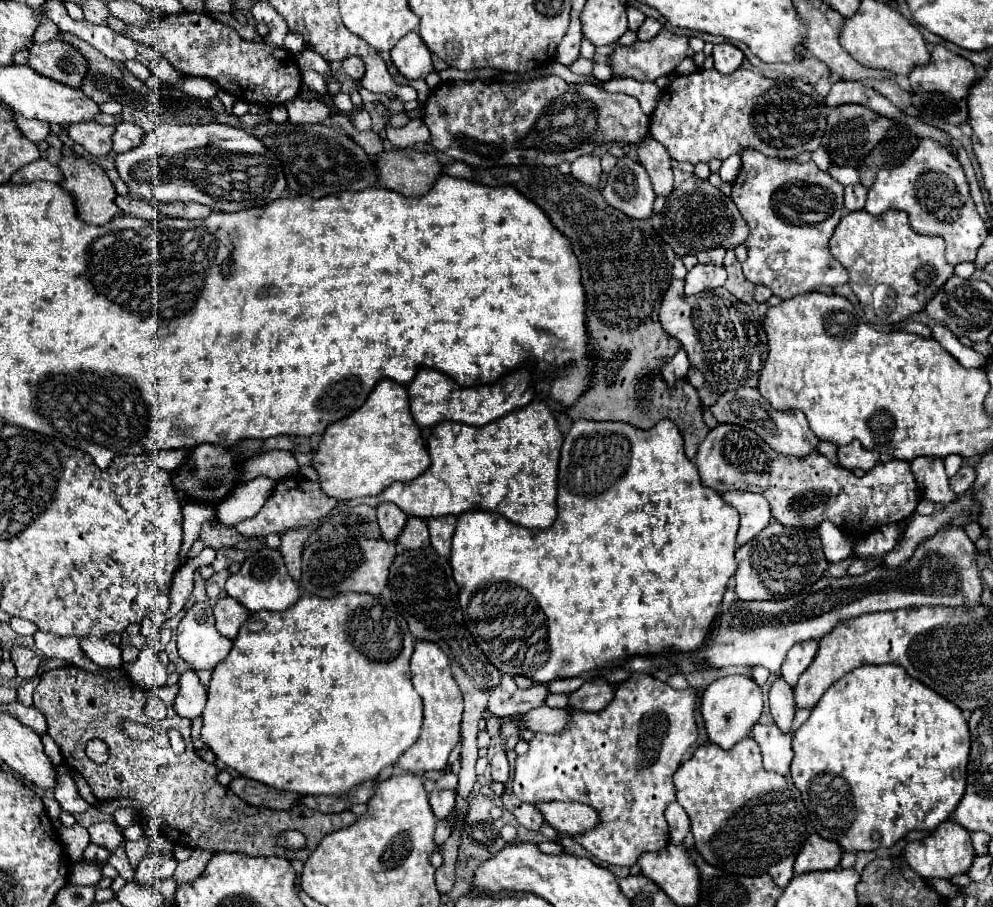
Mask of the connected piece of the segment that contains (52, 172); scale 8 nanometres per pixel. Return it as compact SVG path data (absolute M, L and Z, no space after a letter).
M37 159L35 163L29 163L27 167L21 167L19 171L15 171L15 175L11 175L11 183L17 183L17 181L53 181L53 183L61 183L63 175L61 175L57 165L53 165L45 159Z

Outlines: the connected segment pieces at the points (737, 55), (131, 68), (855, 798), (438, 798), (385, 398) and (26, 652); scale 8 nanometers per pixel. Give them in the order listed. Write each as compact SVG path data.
M721 43L713 47L713 59L715 59L715 69L723 75L729 75L741 67L743 53L731 43Z
M127 61L125 63L125 67L127 67L127 71L129 73L133 73L139 81L145 81L149 75L151 75L151 71L143 65L143 63L135 63L135 61Z
M863 665L829 687L829 691L813 707L811 717L793 733L793 751L795 751L795 757L791 763L791 779L793 779L795 787L801 791L803 803L811 815L815 831L823 839L837 841L843 851L875 851L879 847L893 847L909 831L921 831L921 829L929 831L929 829L935 829L939 823L947 821L947 817L955 811L955 807L959 805L959 801L965 793L971 735L969 735L969 727L967 727L967 721L963 719L961 709L955 707L951 701L943 699L939 693L925 687L923 683L919 683L917 679L911 679L903 667L899 667L899 665Z
M443 789L443 791L431 791L429 801L433 807L433 813L437 819L447 819L455 807L455 789Z
M381 379L361 409L357 409L347 419L341 419L327 427L319 443L319 449L315 453L313 467L319 473L319 483L325 495L335 497L339 501L351 501L357 497L377 495L395 481L403 481L403 483L413 481L417 475L421 475L431 465L429 461L431 459L421 439L421 429L415 425L413 415L411 415L407 387L401 383L395 383L393 379Z
M13 647L11 649L11 659L15 663L17 675L23 677L23 679L31 679L37 673L37 667L41 663L39 657L31 649L25 649L25 647Z

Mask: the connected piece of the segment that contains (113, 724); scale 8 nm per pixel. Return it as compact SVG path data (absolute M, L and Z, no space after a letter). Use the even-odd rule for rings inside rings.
M67 665L61 669L51 669L45 671L41 675L41 683L35 689L35 707L39 707L45 713L47 719L47 733L57 741L57 745L61 747L63 759L65 763L79 771L87 783L91 785L93 793L97 799L105 801L105 799L121 799L121 797L129 797L135 801L137 807L141 807L141 821L145 823L149 817L155 819L157 823L157 833L167 837L169 841L173 841L175 845L187 845L193 849L205 849L205 851L237 851L237 853L245 853L251 857L257 855L279 855L279 857L287 857L287 859L301 859L305 861L311 851L319 845L319 841L329 833L329 831L337 831L343 829L351 823L355 823L357 815L351 811L343 811L343 813L321 813L315 809L309 809L307 805L295 805L289 811L275 811L275 809L265 809L265 807L255 807L249 803L243 803L243 799L239 799L229 787L223 787L221 783L217 783L215 775L217 775L217 767L211 763L205 763L193 749L191 743L191 721L179 717L173 711L173 699L177 695L177 685L171 687L159 687L159 689L141 689L135 687L131 683L129 677L123 679L105 679L101 675L83 671L75 665ZM123 721L137 721L137 723L145 723L149 725L149 729L155 731L155 737L151 741L133 741L123 733ZM169 727L177 727L187 743L185 751L181 755L173 753L167 731ZM91 739L103 739L109 747L109 759L105 765L97 765L93 763L87 755L85 755L85 747ZM287 831L299 831L305 835L305 847L303 849L285 849L277 843L277 837Z

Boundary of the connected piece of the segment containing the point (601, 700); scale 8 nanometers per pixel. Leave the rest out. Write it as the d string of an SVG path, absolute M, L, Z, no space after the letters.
M597 677L583 683L577 691L569 693L569 709L575 707L577 711L601 711L613 699L615 687L609 685L605 679Z

